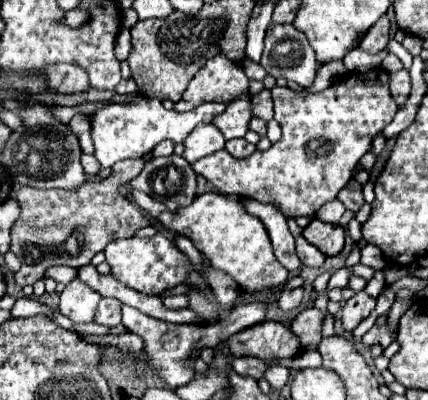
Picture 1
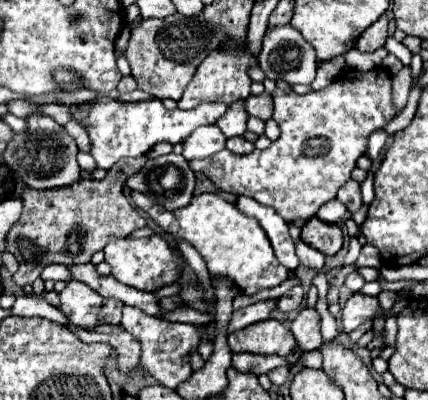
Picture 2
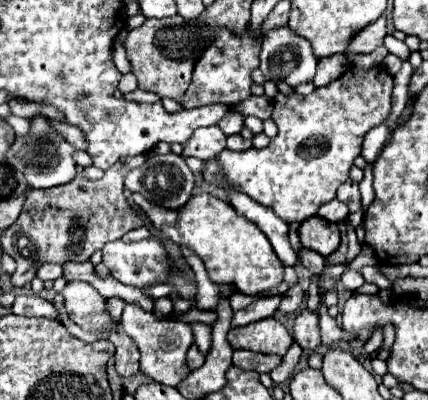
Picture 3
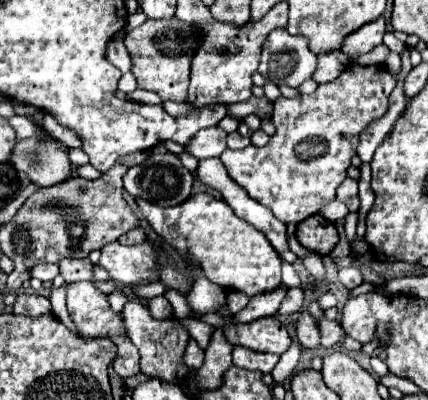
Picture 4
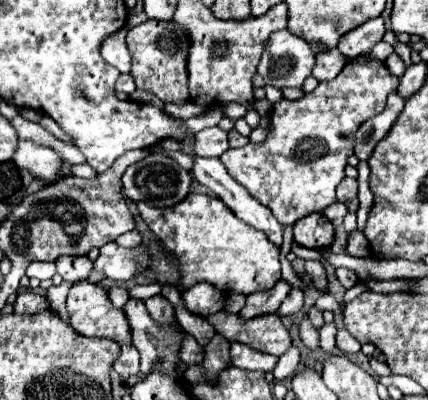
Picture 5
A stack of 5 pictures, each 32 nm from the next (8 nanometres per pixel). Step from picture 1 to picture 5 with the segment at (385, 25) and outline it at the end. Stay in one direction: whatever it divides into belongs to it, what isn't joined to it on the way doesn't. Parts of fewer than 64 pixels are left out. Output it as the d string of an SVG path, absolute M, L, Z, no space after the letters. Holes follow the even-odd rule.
M378 16L376 20L368 20L368 24L362 24L360 28L348 32L348 36L344 36L344 40L340 40L336 48L348 58L356 58L364 52L370 52L374 44L382 40L384 32L384 20Z

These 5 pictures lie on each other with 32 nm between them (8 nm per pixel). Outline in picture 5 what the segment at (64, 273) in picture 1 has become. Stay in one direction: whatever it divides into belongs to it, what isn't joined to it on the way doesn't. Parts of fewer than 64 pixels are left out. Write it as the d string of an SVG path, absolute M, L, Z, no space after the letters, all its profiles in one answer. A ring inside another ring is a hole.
M32 262L26 268L26 276L28 278L38 278L38 280L48 280L56 274L56 266L54 262Z

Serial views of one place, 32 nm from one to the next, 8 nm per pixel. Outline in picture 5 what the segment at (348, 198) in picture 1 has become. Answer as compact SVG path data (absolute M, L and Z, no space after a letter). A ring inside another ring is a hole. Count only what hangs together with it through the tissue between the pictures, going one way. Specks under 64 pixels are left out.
M344 178L340 184L338 184L338 188L336 188L336 198L338 198L338 202L342 202L342 204L346 204L348 206L348 212L352 212L352 214L356 214L356 210L358 210L358 194L356 194L356 180L354 178Z

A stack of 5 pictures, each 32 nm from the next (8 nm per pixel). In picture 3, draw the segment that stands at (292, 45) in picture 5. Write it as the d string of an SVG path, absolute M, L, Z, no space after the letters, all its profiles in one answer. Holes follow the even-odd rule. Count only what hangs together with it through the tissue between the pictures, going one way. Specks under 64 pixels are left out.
M286 26L274 28L264 36L260 52L260 70L266 80L286 82L296 88L314 78L318 58L308 40L290 32Z

